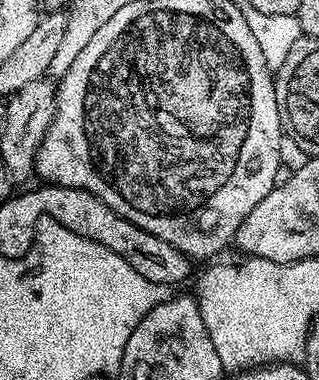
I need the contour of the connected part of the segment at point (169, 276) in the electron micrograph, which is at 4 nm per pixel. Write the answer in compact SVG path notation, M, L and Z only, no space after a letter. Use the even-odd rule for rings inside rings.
M45 184L38 190L33 204L38 208L38 213L55 218L55 222L67 226L71 234L79 234L91 242L99 242L99 246L107 246L107 250L122 256L132 268L143 274L143 278L151 282L176 286L189 276L189 267L191 267L189 257L175 250L175 246L163 242L163 238L155 238L155 234L135 226L135 222L123 218L115 210L111 210L111 206L104 204L98 196L84 192L82 188Z

